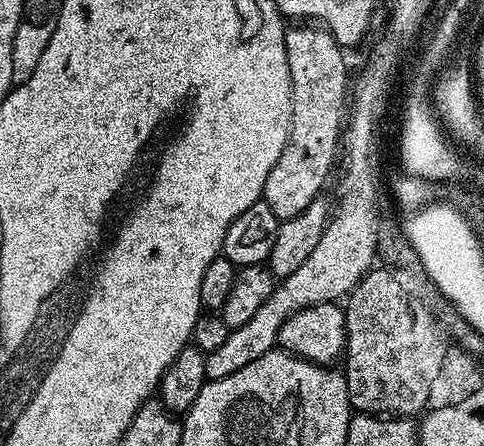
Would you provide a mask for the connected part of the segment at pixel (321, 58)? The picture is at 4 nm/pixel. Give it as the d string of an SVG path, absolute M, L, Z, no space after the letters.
M291 25L286 28L285 53L291 82L291 124L289 137L277 165L265 177L262 202L273 209L281 221L297 217L320 196L331 165L341 149L341 130L345 125L345 102L349 97L344 48L322 25Z

